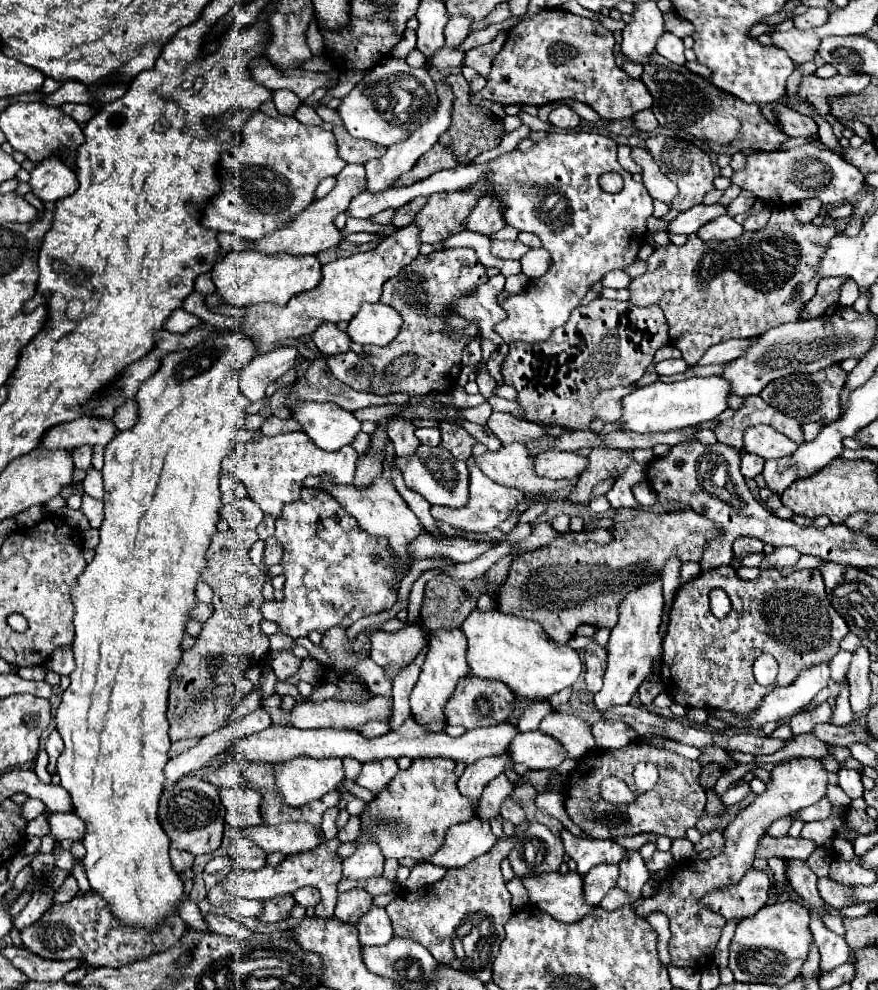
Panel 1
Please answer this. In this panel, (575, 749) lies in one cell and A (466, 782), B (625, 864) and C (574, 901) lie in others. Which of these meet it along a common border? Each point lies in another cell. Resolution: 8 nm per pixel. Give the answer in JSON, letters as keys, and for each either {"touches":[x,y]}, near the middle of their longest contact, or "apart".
{"A":"apart","B":"apart","C":"apart"}

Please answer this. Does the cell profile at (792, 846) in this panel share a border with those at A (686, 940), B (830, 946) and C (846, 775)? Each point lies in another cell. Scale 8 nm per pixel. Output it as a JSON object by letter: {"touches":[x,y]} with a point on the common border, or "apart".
{"A":{"touches":[757,844]},"B":"apart","C":"apart"}

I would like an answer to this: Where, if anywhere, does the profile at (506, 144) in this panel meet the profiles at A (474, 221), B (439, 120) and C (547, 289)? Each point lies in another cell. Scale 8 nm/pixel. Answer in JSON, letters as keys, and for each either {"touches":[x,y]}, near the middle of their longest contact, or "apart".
{"A":"apart","B":"apart","C":{"touches":[493,158]}}

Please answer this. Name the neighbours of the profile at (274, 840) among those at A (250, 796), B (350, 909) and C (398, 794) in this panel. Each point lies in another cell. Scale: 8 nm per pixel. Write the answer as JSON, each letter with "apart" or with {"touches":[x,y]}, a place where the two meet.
{"A":{"touches":[246,829]},"B":"apart","C":"apart"}

